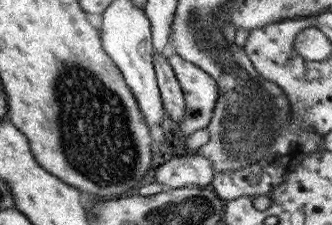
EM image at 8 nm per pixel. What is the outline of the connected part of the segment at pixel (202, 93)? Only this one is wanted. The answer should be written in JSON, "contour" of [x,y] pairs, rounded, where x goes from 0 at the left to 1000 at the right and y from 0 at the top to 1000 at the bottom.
{"contour":[[[506,231],[512,284],[554,440],[554,511],[527,587],[530,636],[548,631],[587,578],[633,538],[654,440],[654,373],[596,293]]]}

